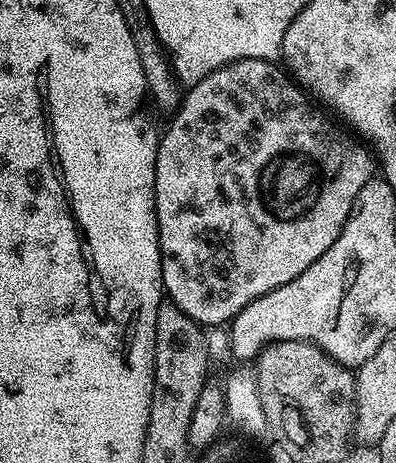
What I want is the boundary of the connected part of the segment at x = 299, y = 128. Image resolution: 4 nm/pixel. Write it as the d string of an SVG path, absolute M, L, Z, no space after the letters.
M244 58L211 72L184 91L175 110L177 115L170 120L169 127L163 130L157 143L155 208L161 249L161 284L168 301L174 302L202 328L224 327L232 323L235 315L244 306L251 304L251 300L295 280L295 276L299 276L303 268L311 268L311 264L315 264L315 260L319 260L319 256L323 256L323 252L327 252L327 248L335 244L339 232L343 232L343 224L347 224L351 216L363 184L367 184L375 176L374 155L352 133L344 134L331 119L324 118L320 114L322 111L311 101L310 95L277 65L273 60Z

